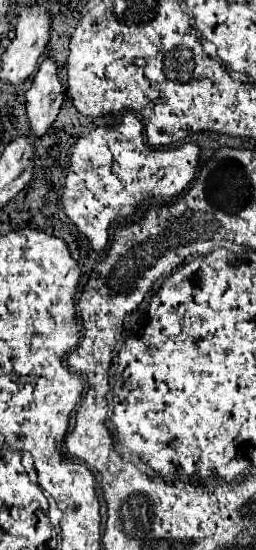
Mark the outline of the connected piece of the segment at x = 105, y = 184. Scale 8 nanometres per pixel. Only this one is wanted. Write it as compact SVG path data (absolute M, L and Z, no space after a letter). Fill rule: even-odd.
M127 112L121 116L121 120L115 126L105 126L89 132L87 136L79 138L73 146L71 154L71 166L65 178L65 192L63 192L63 210L65 214L77 224L77 228L89 238L91 246L95 250L103 250L107 244L107 234L111 222L115 222L119 216L129 216L135 212L135 206L143 202L149 196L177 196L181 194L187 184L193 180L197 170L197 156L199 146L197 144L183 144L175 150L153 150L145 138L143 138L143 123L133 112Z

